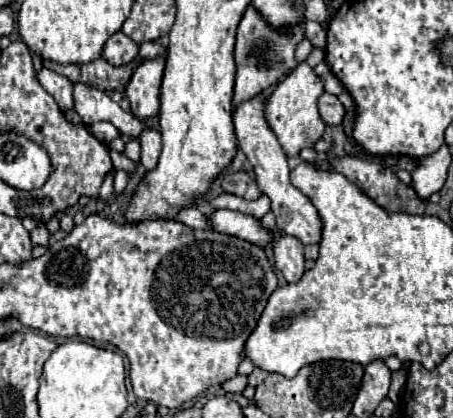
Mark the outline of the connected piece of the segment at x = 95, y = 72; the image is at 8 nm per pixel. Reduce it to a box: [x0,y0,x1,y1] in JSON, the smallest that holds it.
[44,59,140,93]

